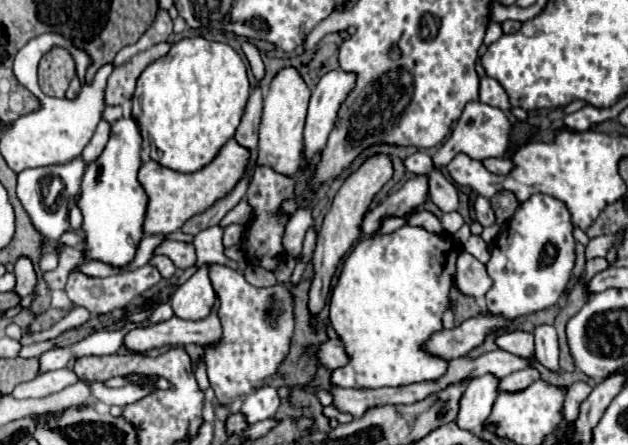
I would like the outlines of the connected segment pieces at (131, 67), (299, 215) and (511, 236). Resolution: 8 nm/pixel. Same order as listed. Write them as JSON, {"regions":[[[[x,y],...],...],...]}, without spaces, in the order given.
{"regions":[[[[167,42],[155,44],[153,48],[149,48],[145,52],[139,52],[137,56],[133,56],[125,66],[115,68],[113,74],[109,76],[109,82],[107,82],[105,102],[111,104],[111,106],[115,106],[115,104],[129,104],[131,98],[133,98],[139,74],[151,62],[155,62],[161,56],[165,56],[169,52],[169,48],[171,48],[171,44],[167,44]]],[[[299,208],[293,218],[289,218],[285,234],[283,234],[283,248],[285,254],[299,258],[301,254],[301,244],[303,244],[303,236],[309,230],[309,226],[313,224],[311,218],[311,210],[309,208]]],[[[533,194],[517,208],[515,216],[509,220],[509,224],[503,228],[503,232],[497,236],[491,248],[487,274],[491,276],[493,286],[487,292],[487,310],[491,314],[517,318],[557,304],[569,278],[573,276],[573,266],[575,266],[575,238],[573,238],[573,224],[567,206],[549,194]]]]}

